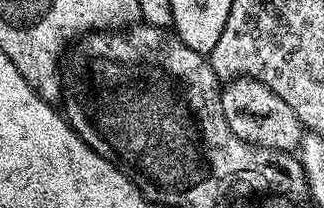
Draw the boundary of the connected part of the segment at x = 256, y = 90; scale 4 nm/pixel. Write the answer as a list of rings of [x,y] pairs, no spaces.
[[[232,78],[220,89],[221,112],[225,112],[225,121],[229,128],[241,140],[254,146],[273,148],[280,152],[295,152],[299,149],[299,141],[305,133],[301,120],[277,92],[273,92],[255,78]]]

